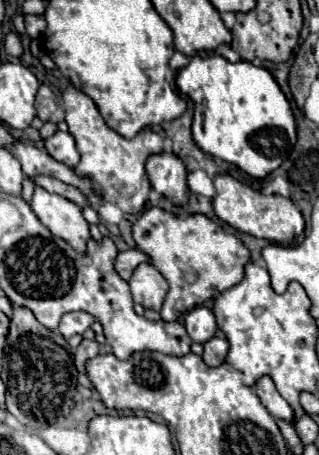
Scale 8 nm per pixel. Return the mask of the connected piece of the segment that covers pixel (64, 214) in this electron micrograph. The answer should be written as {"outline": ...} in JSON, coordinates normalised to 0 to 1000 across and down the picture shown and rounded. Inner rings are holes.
{"outline":[[[113,411],[94,455],[132,486],[132,495],[144,495],[163,508],[163,516],[194,521],[238,552],[263,556],[282,508],[251,455],[232,442],[176,424],[150,424],[132,411]]]}

